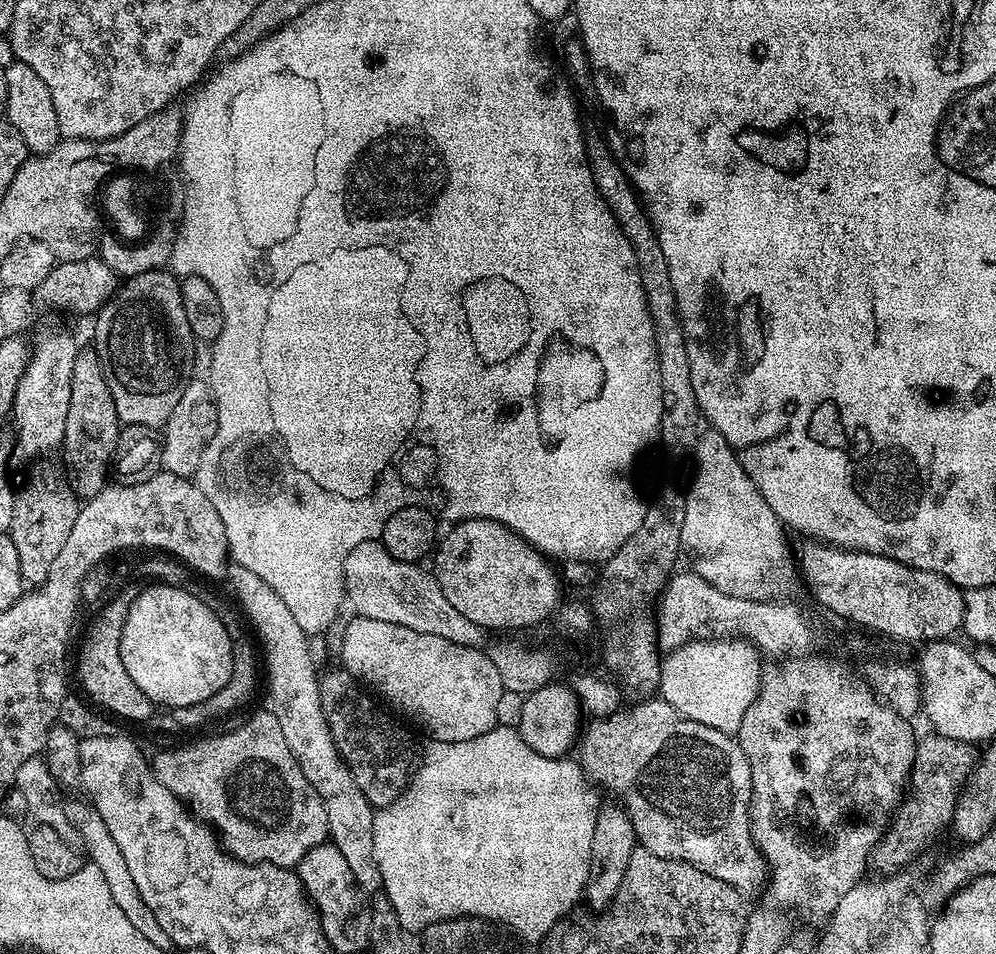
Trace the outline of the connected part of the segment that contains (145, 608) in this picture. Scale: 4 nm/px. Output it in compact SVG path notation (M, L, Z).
M152 582L141 587L132 600L122 630L120 649L126 674L138 682L138 690L142 690L153 705L165 704L163 707L168 710L206 702L206 698L218 694L218 690L226 686L232 673L233 637L228 636L228 628L216 617L215 610L188 590L184 586L163 582Z

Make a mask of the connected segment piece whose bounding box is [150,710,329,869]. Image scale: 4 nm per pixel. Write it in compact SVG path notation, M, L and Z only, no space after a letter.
M271 710L254 713L233 732L208 736L193 744L184 744L173 752L153 755L150 763L158 782L183 800L197 820L211 825L224 851L243 864L273 864L295 869L307 852L329 839L323 799L308 784L294 754L290 754L282 726L278 726L278 718L274 718Z

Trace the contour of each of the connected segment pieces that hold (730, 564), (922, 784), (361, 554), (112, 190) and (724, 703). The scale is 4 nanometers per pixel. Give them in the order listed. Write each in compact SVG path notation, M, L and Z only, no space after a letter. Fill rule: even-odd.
M707 427L702 436L698 439L695 450L690 457L690 480L688 488L685 487L684 493L686 498L685 521L682 526L682 538L680 539L681 549L686 551L689 556L691 569L696 572L704 581L710 583L715 589L722 591L722 594L728 594L734 598L746 598L748 601L768 601L787 599L796 591L801 591L802 582L799 578L799 571L794 565L794 552L790 550L790 546L786 540L786 528L781 523L774 510L770 509L769 502L763 498L760 488L753 482L744 470L743 463L738 459L735 448L726 441L722 434L718 433L716 428Z
M937 734L929 735L917 743L906 795L896 807L890 826L885 828L884 835L872 848L870 864L880 871L877 873L896 874L904 870L912 858L927 846L936 831L951 821L961 791L978 763L977 749L971 743Z
M379 540L354 546L346 556L342 570L347 605L352 606L356 616L409 627L420 634L437 635L438 638L471 648L483 647L486 630L471 622L470 618L463 617L446 601L435 575L420 567L417 563L394 559Z
M113 175L102 185L102 212L106 217L107 231L101 235L98 241L98 255L101 260L106 262L106 266L110 266L110 270L114 270L117 277L120 278L131 278L138 274L161 271L171 261L178 231L177 225L173 221L171 224L167 214L160 209L160 196L154 189L142 189L137 200L132 197L136 192L136 184L128 176L131 175Z
M704 638L669 651L660 665L659 699L670 702L678 714L702 722L702 726L736 733L758 694L762 671L761 653L756 650L744 652L745 645L736 643L740 642L728 638Z

